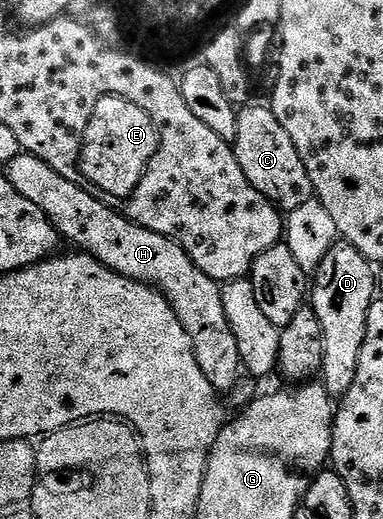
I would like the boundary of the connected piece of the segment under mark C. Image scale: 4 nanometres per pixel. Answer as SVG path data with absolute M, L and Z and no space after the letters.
M250 104L238 109L235 140L231 145L239 160L239 168L243 168L243 176L247 176L250 184L267 196L278 210L290 212L314 197L311 176L307 176L303 160L299 160L299 151L268 105Z

